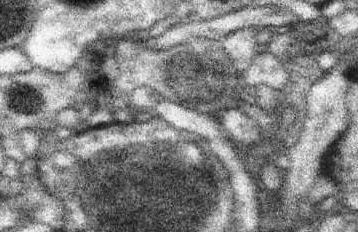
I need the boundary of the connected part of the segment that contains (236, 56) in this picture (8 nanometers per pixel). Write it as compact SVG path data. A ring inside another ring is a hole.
M239 29L229 33L223 41L223 49L229 57L229 61L233 63L235 71L239 73L239 77L251 67L253 59L257 57L257 31L253 29Z

